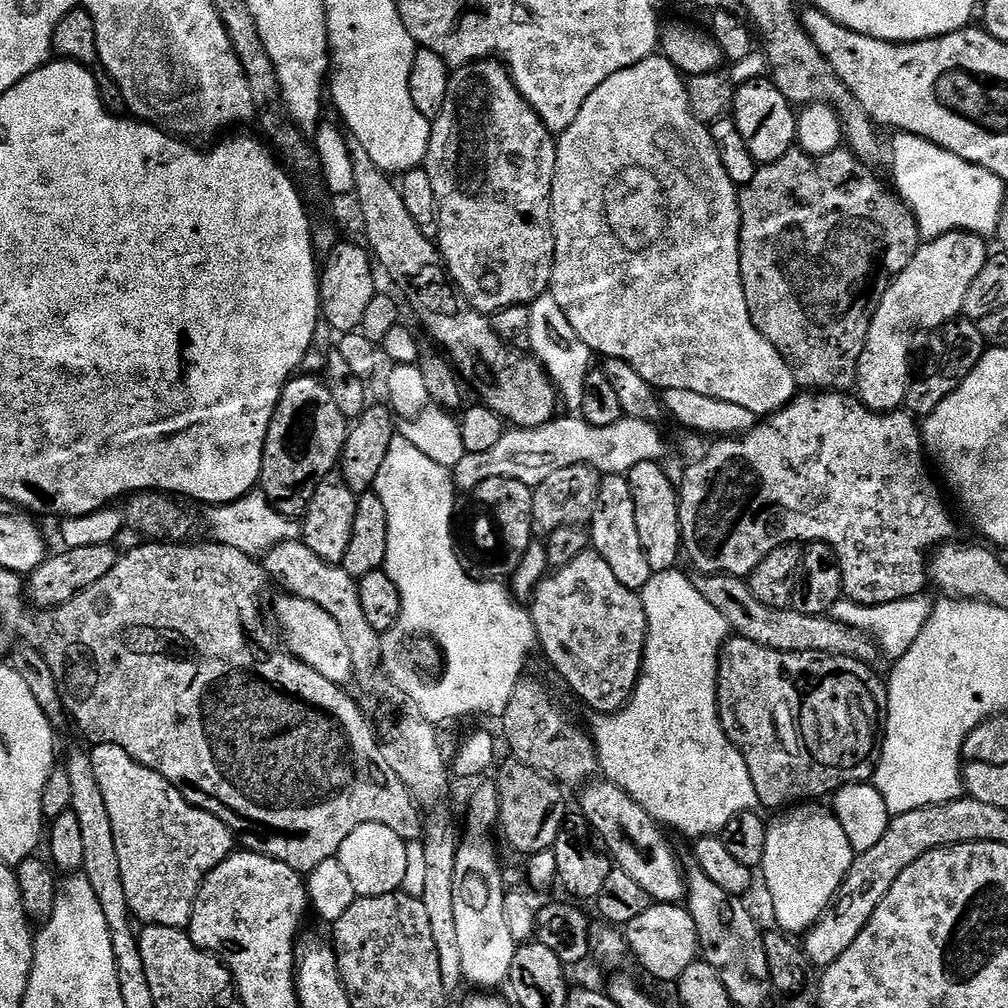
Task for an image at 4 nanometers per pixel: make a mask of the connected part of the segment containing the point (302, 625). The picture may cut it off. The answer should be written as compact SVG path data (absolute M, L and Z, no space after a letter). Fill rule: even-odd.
M280 594L276 600L276 624L278 632L280 627L279 635L284 647L306 666L318 670L322 678L341 686L347 685L348 679L353 679L350 650L346 647L342 626L338 626L338 622L334 622L334 618L330 618L322 606L314 606L314 602L306 602L297 596Z

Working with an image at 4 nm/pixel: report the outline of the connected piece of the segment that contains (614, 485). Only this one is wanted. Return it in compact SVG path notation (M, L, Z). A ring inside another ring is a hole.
M605 475L600 482L600 493L596 499L596 509L590 521L590 544L597 554L610 566L610 571L631 592L639 593L650 582L652 571L646 562L646 550L642 550L642 538L638 538L638 522L634 518L632 491L627 475Z

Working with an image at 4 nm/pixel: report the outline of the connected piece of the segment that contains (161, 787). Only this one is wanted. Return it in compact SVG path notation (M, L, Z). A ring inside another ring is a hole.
M97 744L91 749L90 755L94 762L94 778L98 778L98 790L102 790L102 795L106 797L106 810L110 810L110 822L114 825L114 846L118 846L118 862L122 865L122 886L126 886L126 902L130 906L133 917L144 926L157 924L181 930L187 929L194 910L196 895L206 874L210 874L210 870L214 870L214 866L218 866L234 851L234 845L232 845L232 840L234 844L234 833L221 820L214 818L214 814L201 808L195 808L190 802L186 802L186 798L182 798L178 789L169 780L162 778L162 774L134 762L134 758L130 758L130 754L126 754L126 750L122 750L122 746Z

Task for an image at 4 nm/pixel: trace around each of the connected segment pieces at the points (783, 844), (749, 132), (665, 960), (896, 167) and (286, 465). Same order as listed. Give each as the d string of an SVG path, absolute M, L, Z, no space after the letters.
M804 802L789 807L777 815L780 817L776 821L768 824L762 873L768 896L772 899L772 912L781 924L779 927L788 934L803 934L820 921L821 914L834 903L854 859L850 838L846 838L846 830L842 830L835 811L828 809L827 812L820 806L816 802Z
M771 79L752 80L749 84L744 84L741 88L739 85L735 89L734 119L742 138L746 141L746 150L750 150L750 154L754 154L757 165L778 162L778 158L782 158L787 152L793 151L796 144L796 117L797 113L794 111L794 106L781 94Z
M652 903L642 914L638 914L638 918L634 918L634 922L630 922L623 929L623 934L634 960L656 980L679 980L686 966L697 963L700 956L700 935L694 926L694 918L690 918L683 903Z
M909 132L893 135L892 140L892 176L896 179L895 191L901 200L912 209L916 224L920 227L921 237L931 238L947 232L975 232L977 236L991 237L998 226L998 214L1002 202L1006 199L1005 181L999 180L990 170L974 166L946 149L939 148L929 140L911 136Z
M297 374L289 380L266 434L258 485L273 510L281 516L303 517L310 498L314 498L314 490L322 486L322 478L337 471L349 427L348 417L338 410L323 379L312 374Z

